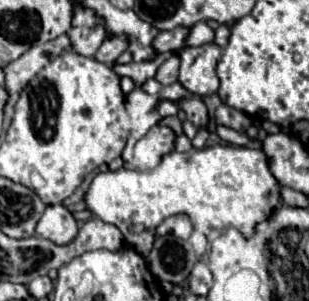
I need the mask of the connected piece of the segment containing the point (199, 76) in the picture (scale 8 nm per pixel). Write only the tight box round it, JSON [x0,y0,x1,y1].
[179,44,221,96]

